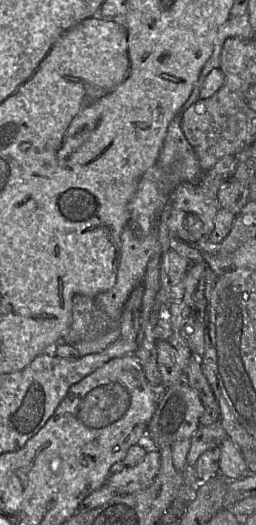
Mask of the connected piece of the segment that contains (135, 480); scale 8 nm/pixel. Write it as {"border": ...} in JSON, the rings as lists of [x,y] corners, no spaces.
{"border":[[[148,446],[141,462],[132,468],[116,474],[110,474],[106,484],[118,495],[131,494],[148,487],[158,474],[161,455],[158,449]]]}

